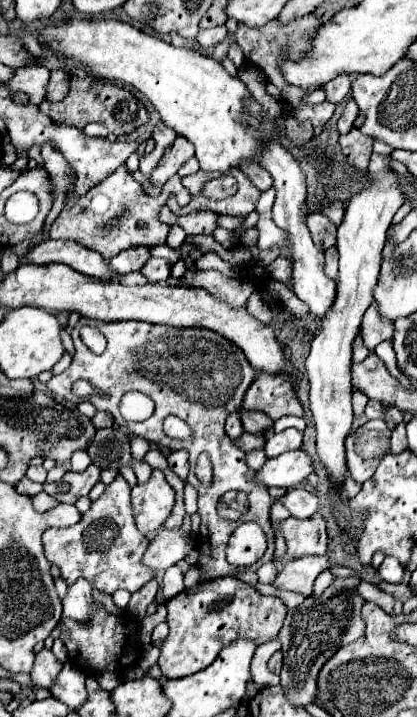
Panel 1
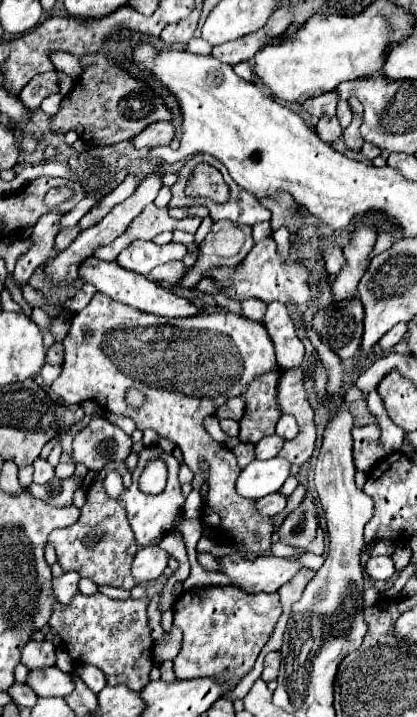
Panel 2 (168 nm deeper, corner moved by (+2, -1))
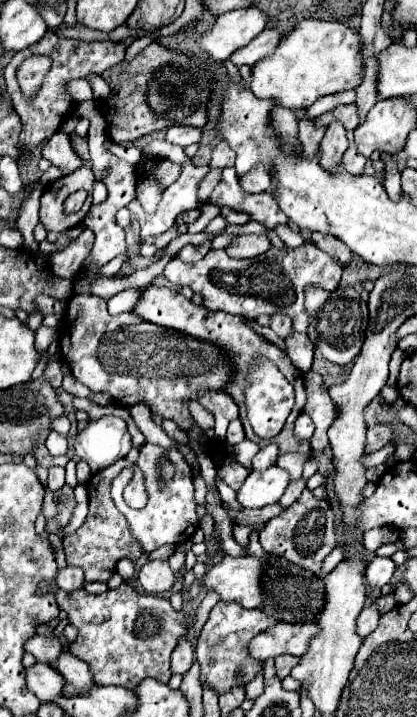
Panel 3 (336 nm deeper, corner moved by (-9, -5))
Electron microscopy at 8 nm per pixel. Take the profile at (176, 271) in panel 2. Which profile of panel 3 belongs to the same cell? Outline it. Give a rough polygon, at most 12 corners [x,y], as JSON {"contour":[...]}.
{"contour":[[304,244],[234,260],[172,258],[164,276],[202,306],[250,320],[286,314],[306,334],[304,286],[336,290],[342,268]]}

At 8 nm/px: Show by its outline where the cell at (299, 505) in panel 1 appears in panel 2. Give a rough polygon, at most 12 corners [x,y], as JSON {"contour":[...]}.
{"contour":[[269,494],[257,500],[257,510],[267,516],[277,516],[285,510],[283,494]]}

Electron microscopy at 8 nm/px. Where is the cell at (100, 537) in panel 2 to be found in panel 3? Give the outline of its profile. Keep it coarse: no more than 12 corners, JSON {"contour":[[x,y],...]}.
{"contour":[[126,458],[90,476],[90,512],[64,538],[86,582],[108,582],[144,552],[110,498]]}

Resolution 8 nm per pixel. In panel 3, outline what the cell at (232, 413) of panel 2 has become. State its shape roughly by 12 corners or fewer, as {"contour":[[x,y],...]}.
{"contour":[[200,390],[198,402],[214,414],[216,438],[224,440],[238,406],[220,390]]}

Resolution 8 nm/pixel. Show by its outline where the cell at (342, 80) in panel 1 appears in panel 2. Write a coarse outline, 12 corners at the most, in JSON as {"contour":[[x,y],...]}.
{"contour":[[337,92],[307,100],[301,108],[313,116],[335,116]]}

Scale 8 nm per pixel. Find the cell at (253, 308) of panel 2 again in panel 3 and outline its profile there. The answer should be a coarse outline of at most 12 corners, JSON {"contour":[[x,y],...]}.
{"contour":[[274,314],[270,328],[282,340],[292,334],[292,320]]}

